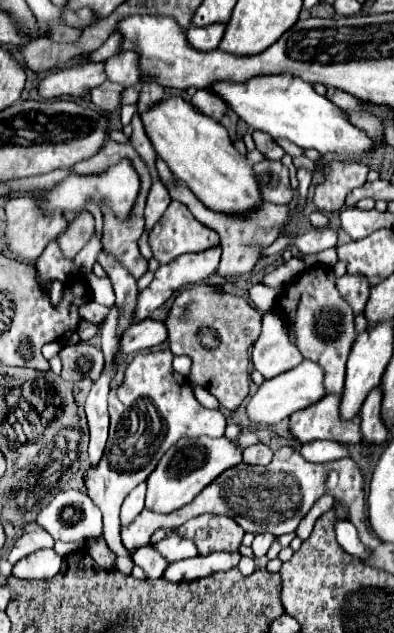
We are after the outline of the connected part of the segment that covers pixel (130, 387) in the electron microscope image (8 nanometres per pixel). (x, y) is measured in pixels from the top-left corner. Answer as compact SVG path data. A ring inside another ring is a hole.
M162 350L154 354L138 354L124 370L124 380L118 388L110 390L108 412L110 412L110 438L104 448L104 456L96 466L84 472L84 486L90 500L102 510L104 516L104 540L118 556L116 570L122 574L132 572L128 550L120 542L120 504L124 496L144 482L156 468L166 450L180 438L198 436L222 436L226 420L222 412L204 408L192 394L190 384L184 376L172 370L172 352ZM152 404L158 414L152 412Z

